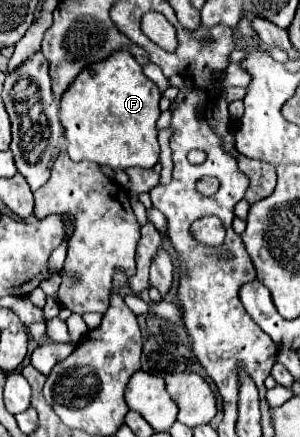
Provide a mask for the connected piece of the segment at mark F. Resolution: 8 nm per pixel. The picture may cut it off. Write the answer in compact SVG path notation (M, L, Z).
M117 50L105 60L99 60L85 70L79 72L75 82L63 92L59 102L59 120L65 128L67 140L67 154L71 160L89 160L95 164L111 166L113 170L123 170L131 166L139 168L153 168L159 160L159 142L157 142L157 128L155 122L159 118L159 88L143 74L141 66L135 62L131 52Z

